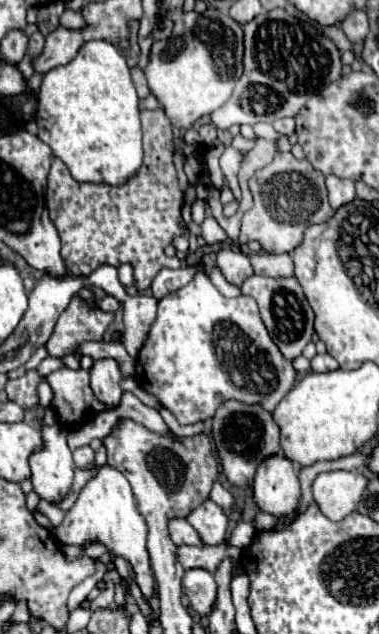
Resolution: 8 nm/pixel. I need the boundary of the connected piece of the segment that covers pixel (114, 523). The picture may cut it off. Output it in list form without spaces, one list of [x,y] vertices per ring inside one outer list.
[[[108,464],[96,470],[96,474],[80,490],[74,506],[66,512],[64,522],[58,528],[54,528],[54,536],[62,544],[82,544],[84,540],[106,544],[108,552],[118,554],[132,564],[142,594],[152,596],[154,574],[150,570],[146,534],[148,534],[148,528],[146,528],[144,518],[140,516],[140,512],[136,508],[136,500],[134,500],[134,494],[132,494],[128,480],[124,478],[124,474],[120,470],[116,470]]]

